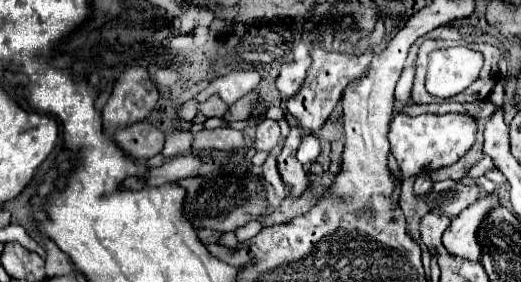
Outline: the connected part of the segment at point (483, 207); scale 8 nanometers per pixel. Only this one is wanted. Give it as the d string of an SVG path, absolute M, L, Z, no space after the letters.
M483 192L475 204L451 220L449 228L443 232L443 246L455 256L479 260L481 246L477 244L477 228L481 226L481 220L485 220L485 214L489 214L495 206L499 206L499 194Z

